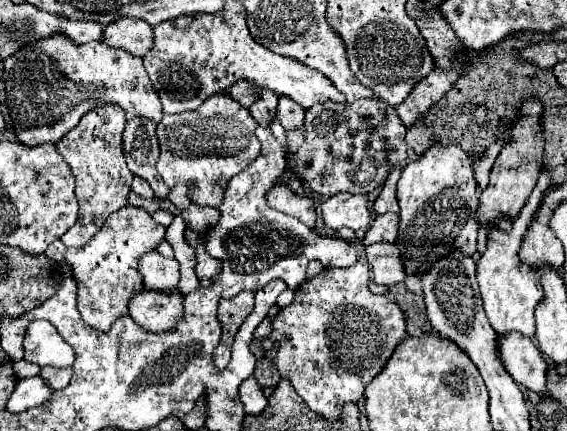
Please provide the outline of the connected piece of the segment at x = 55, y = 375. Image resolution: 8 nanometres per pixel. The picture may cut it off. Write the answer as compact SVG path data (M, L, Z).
M44 366L40 376L44 376L46 384L52 388L52 390L62 390L70 378L72 378L72 368L52 368L52 366Z

